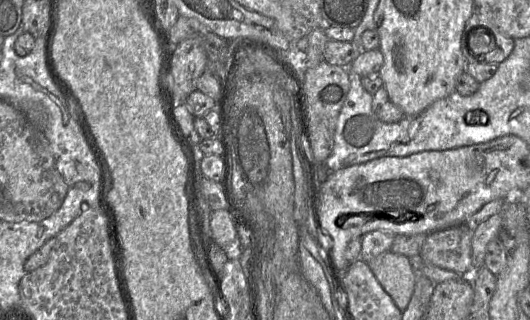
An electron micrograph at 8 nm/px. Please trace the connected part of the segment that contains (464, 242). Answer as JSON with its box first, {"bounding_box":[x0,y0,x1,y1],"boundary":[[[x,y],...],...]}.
{"bounding_box":[420,223,473,274],"boundary":[[[468,223],[427,235],[420,257],[423,262],[458,274],[473,273],[472,229]]]}

